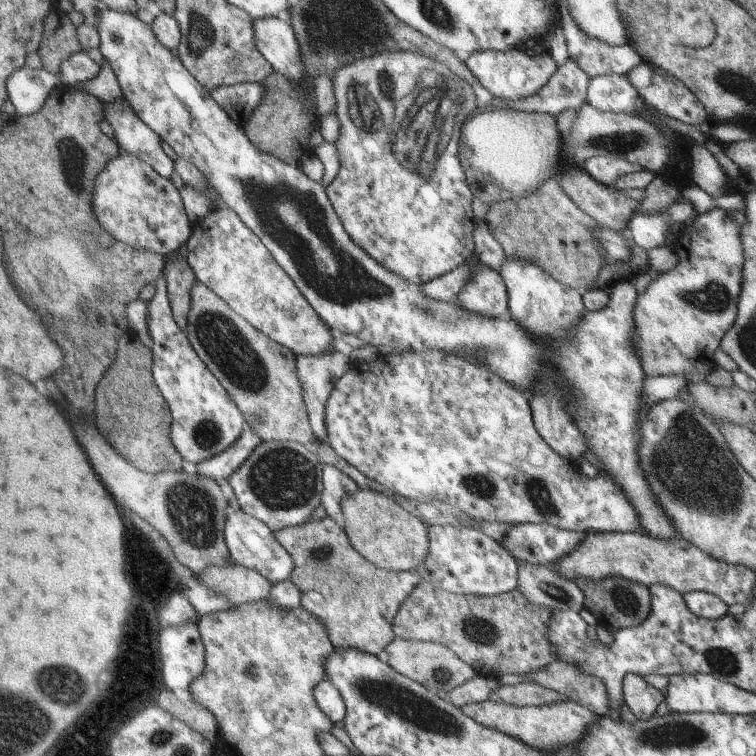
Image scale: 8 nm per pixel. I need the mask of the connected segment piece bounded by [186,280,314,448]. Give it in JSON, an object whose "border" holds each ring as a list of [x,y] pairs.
{"border":[[[200,280],[193,290],[193,307],[186,331],[198,354],[216,373],[220,382],[223,382],[224,386],[231,391],[236,402],[247,415],[248,424],[261,434],[264,441],[292,441],[312,448],[314,430],[312,430],[309,412],[303,398],[303,385],[300,382],[297,366],[298,356],[291,348],[258,330],[244,315],[236,312],[224,298]]]}

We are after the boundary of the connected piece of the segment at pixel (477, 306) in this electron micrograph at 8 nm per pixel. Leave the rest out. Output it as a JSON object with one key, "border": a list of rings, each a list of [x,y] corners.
{"border":[[[472,254],[464,262],[471,270],[466,288],[458,298],[462,304],[484,317],[506,318],[510,316],[510,295],[499,271],[494,271]]]}

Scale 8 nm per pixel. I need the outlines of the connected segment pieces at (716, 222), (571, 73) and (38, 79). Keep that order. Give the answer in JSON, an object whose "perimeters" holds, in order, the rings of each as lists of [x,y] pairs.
{"perimeters":[[[[713,209],[708,213],[699,214],[694,225],[678,234],[672,248],[678,255],[677,266],[654,277],[635,302],[634,320],[638,332],[636,342],[647,377],[681,375],[688,384],[709,383],[707,376],[714,366],[709,368],[702,362],[702,358],[715,363],[715,353],[722,337],[738,320],[738,299],[746,266],[746,248],[741,240],[742,227],[729,219],[728,211]]],[[[570,57],[557,68],[547,84],[531,97],[524,97],[522,101],[509,101],[493,96],[487,107],[546,113],[553,117],[563,110],[581,108],[586,103],[591,78]]],[[[26,66],[8,81],[9,98],[16,105],[18,115],[32,116],[38,114],[55,89],[63,85],[65,80],[60,75]]]]}

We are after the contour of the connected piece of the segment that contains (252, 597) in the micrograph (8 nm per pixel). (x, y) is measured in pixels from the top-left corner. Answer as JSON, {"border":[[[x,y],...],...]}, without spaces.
{"border":[[[238,562],[232,565],[212,565],[197,576],[199,582],[213,588],[219,595],[229,599],[234,605],[252,605],[271,596],[274,583],[260,571],[242,566]]]}

